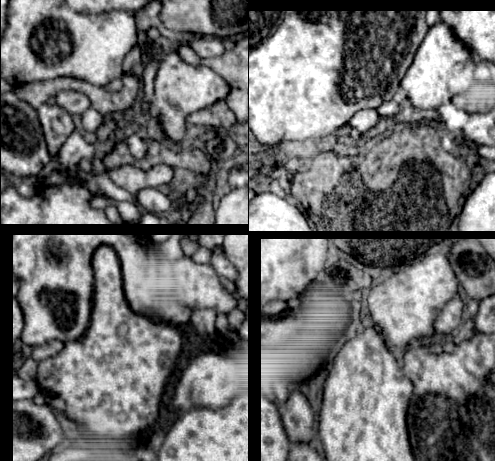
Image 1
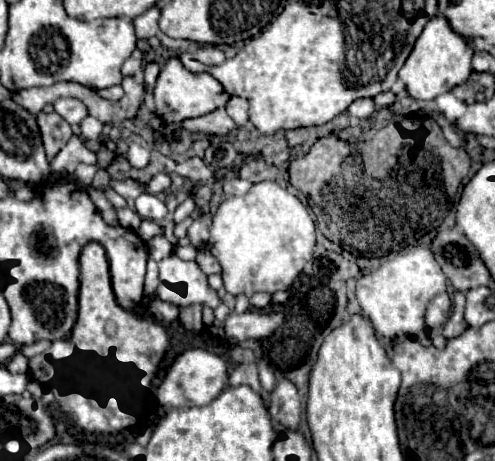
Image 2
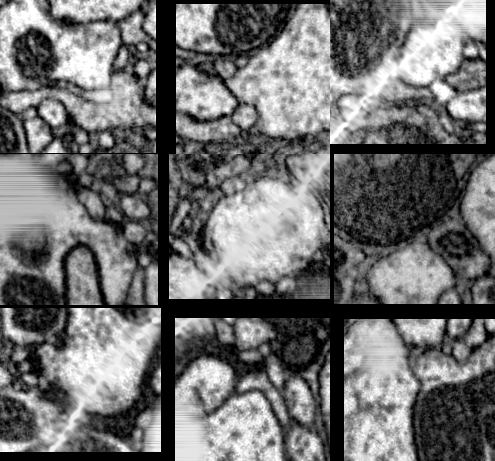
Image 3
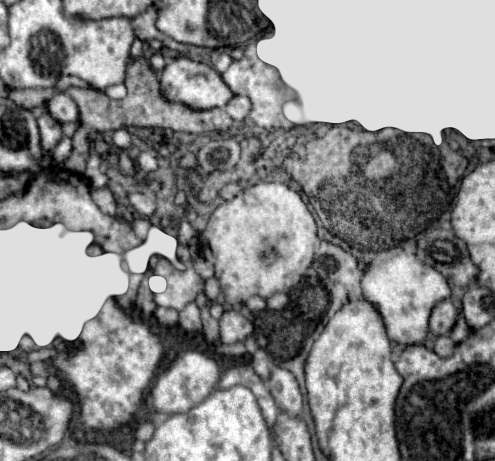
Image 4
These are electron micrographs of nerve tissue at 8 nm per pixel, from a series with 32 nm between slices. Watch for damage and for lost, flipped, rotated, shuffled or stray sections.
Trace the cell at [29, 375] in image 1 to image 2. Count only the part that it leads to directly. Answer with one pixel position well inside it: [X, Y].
[20, 363]

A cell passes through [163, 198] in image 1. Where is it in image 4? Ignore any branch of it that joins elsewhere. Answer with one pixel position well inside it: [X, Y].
[145, 206]

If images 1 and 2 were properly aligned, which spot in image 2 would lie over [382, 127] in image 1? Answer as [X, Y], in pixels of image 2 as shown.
[381, 116]

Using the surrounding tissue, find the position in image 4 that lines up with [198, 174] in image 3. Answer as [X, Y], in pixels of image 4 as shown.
[198, 178]

